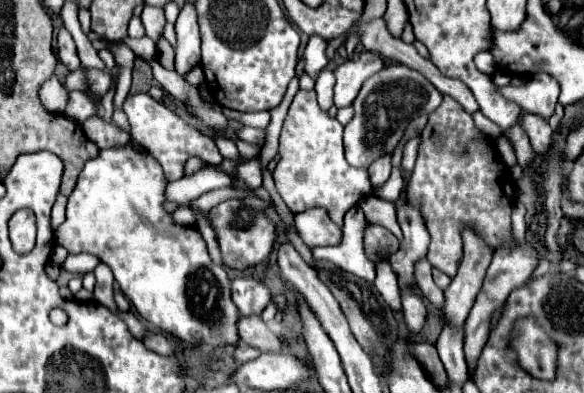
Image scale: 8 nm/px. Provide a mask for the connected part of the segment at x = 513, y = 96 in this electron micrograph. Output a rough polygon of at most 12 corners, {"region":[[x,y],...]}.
{"region":[[534,73],[520,87],[498,93],[520,109],[548,119],[560,85],[548,73]]}

